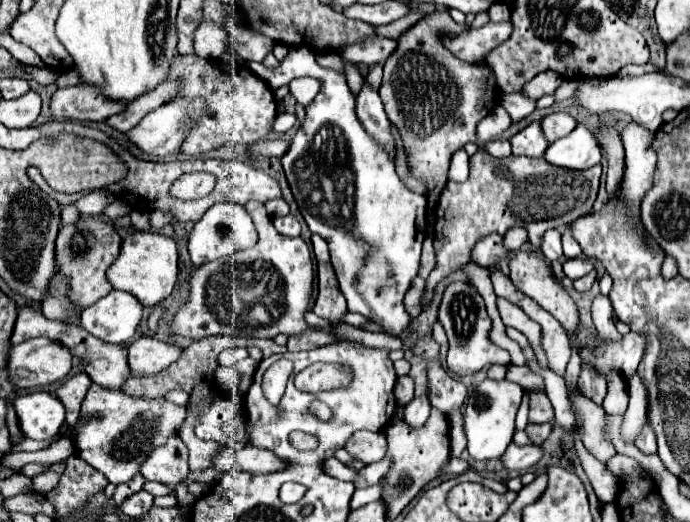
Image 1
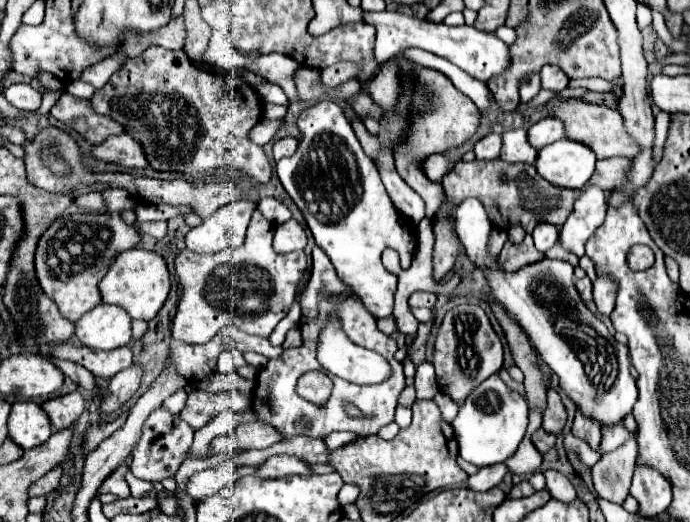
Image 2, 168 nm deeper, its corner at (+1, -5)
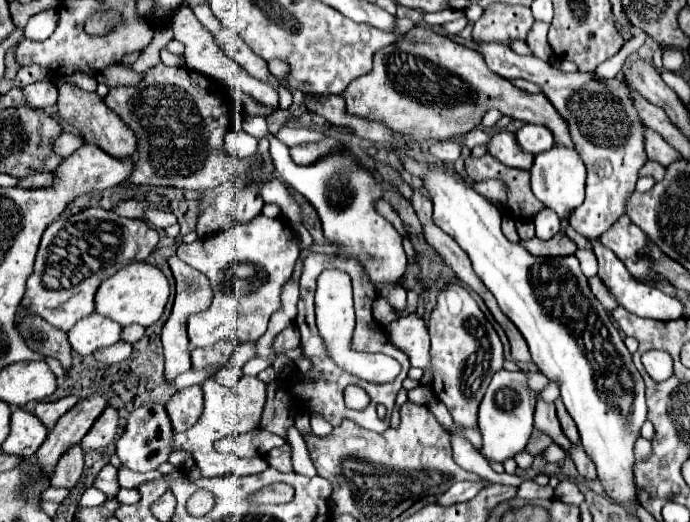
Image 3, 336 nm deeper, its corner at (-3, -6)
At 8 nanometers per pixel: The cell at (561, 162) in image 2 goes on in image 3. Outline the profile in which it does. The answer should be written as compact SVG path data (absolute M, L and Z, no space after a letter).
M554 146L552 150L546 150L534 158L534 164L530 168L530 184L534 196L548 208L552 208L562 220L564 214L572 208L578 208L584 202L584 182L586 182L586 168L580 160L580 154L574 148L566 146Z

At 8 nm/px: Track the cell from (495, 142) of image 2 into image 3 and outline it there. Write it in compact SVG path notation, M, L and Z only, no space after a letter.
M474 128L474 130L470 130L470 132L464 136L462 142L464 142L468 148L474 148L474 146L478 146L478 144L488 146L488 140L490 140L490 134L488 134L488 132L484 132L484 130L480 130L480 128Z

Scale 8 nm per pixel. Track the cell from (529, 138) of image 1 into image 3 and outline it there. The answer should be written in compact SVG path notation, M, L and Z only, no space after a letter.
M500 130L492 136L492 140L488 142L488 152L500 160L502 164L510 166L510 168L522 168L522 170L530 170L534 156L526 154L520 150L520 146L514 140L512 132Z

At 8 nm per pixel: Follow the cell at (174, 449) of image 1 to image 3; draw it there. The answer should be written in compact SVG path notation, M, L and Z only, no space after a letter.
M146 404L130 412L128 424L124 434L116 442L116 454L124 466L136 472L156 470L162 462L168 460L172 452L172 426L168 424L168 414L164 412L162 404Z

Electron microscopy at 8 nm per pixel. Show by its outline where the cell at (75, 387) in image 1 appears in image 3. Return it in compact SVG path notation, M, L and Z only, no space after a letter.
M66 396L66 398L54 400L54 402L38 402L36 408L34 408L34 416L36 416L48 430L52 430L54 424L58 422L58 418L60 418L64 412L68 412L76 402L78 402L78 396Z

